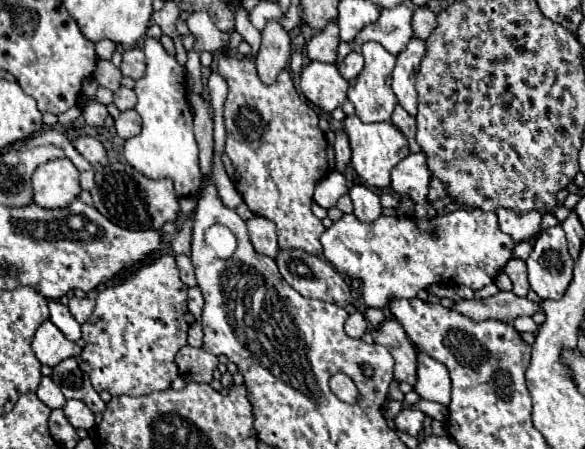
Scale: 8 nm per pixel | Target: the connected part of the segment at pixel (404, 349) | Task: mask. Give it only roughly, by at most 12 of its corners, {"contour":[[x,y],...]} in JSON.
{"contour":[[396,320],[372,330],[396,360],[394,378],[414,386],[416,348]]}

